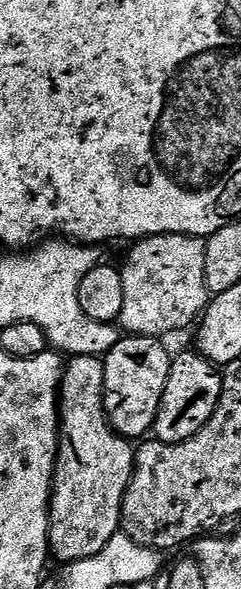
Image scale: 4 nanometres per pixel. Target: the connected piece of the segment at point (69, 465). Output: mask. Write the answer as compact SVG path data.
M79 355L78 357L68 358L65 375L61 380L61 392L59 394L59 444L57 447L57 470L53 472L53 491L49 498L49 552L54 558L57 557L61 563L70 561L82 561L91 555L99 555L107 543L118 533L121 527L121 508L125 492L129 486L130 479L133 478L133 459L135 456L134 446L130 438L120 437L117 432L109 425L109 416L105 414L105 392L103 391L103 371L105 363L102 358L92 357L91 355Z

